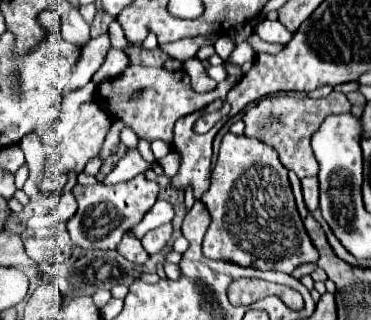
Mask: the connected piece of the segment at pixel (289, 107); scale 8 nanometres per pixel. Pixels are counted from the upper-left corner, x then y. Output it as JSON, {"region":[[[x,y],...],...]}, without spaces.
{"region":[[[332,91],[328,97],[322,99],[312,99],[304,93],[274,93],[268,97],[262,97],[260,101],[256,101],[254,105],[250,105],[244,115],[242,121],[246,125],[244,135],[246,137],[254,137],[270,147],[274,147],[280,155],[280,161],[286,169],[294,171],[300,179],[304,177],[314,177],[318,173],[318,163],[314,159],[314,153],[310,149],[310,137],[314,133],[314,129],[318,129],[318,125],[334,113],[350,113],[350,101],[346,99],[344,93],[336,93]]]}

